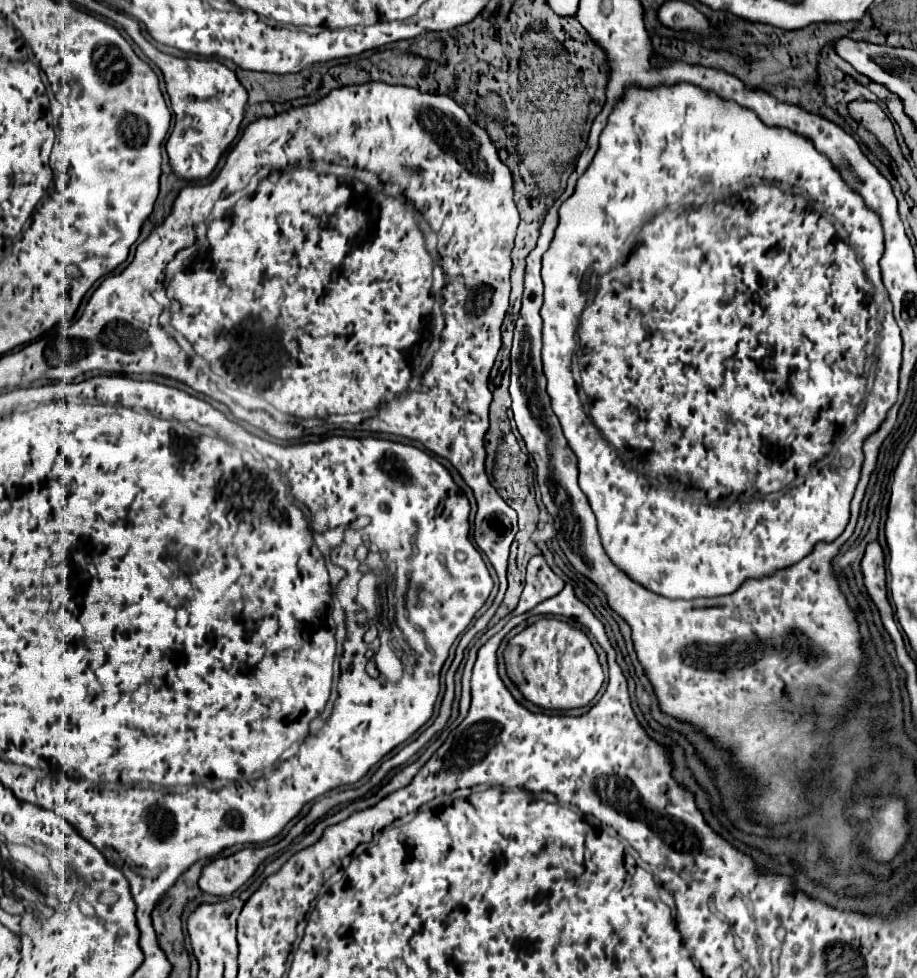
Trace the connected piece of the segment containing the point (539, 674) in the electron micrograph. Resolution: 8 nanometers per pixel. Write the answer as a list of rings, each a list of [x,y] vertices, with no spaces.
[[[540,618],[510,640],[510,646],[520,646],[518,672],[522,680],[514,680],[520,692],[542,708],[570,710],[586,706],[604,682],[602,664],[588,634],[570,622],[558,618]]]

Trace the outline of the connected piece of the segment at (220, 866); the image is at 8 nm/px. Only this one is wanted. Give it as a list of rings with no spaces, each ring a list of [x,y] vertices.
[[[244,848],[228,858],[218,858],[204,866],[198,886],[214,896],[236,892],[264,862],[266,848]]]

